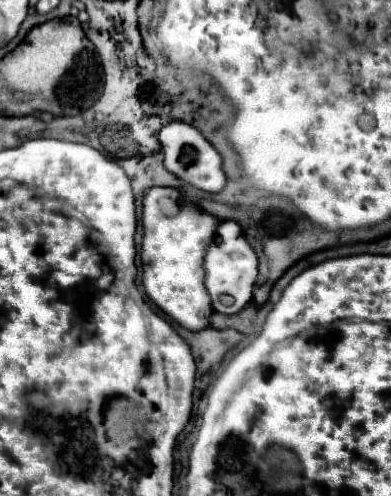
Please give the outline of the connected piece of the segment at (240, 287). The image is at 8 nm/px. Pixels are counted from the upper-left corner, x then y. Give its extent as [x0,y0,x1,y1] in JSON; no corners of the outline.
[204,220,258,314]

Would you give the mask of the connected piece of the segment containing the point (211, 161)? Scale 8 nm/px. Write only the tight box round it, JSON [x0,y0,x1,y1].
[160,122,226,192]

